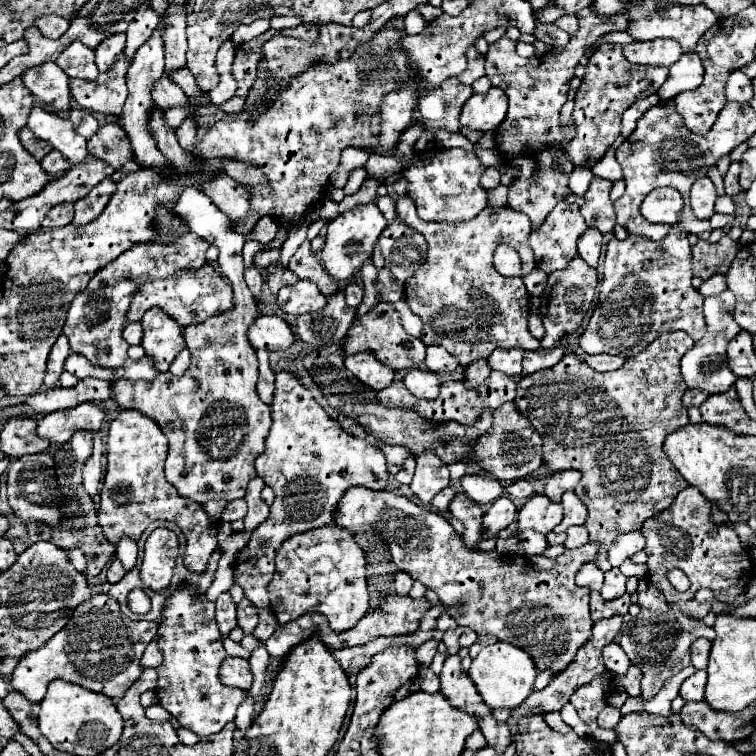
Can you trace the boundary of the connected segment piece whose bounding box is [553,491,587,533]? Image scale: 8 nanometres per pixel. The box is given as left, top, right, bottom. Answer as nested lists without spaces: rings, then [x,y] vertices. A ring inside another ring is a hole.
[[[567,491],[567,493],[563,495],[561,505],[563,505],[563,509],[565,509],[565,515],[563,515],[563,521],[553,529],[555,533],[567,531],[571,525],[585,525],[587,509],[585,509],[585,505],[581,503],[581,499],[579,499],[573,491]]]

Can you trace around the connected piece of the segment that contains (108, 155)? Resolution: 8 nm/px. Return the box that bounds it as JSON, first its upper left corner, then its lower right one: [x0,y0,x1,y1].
[87,123,131,169]

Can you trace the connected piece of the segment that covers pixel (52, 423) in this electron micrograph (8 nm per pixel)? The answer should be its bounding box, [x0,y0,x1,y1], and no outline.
[37,405,105,443]

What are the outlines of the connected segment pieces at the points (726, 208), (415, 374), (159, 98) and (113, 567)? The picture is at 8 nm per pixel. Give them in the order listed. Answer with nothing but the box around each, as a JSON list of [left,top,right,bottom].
[[715,195,735,215],[403,369,441,401],[151,77,187,111],[107,559,125,585]]

